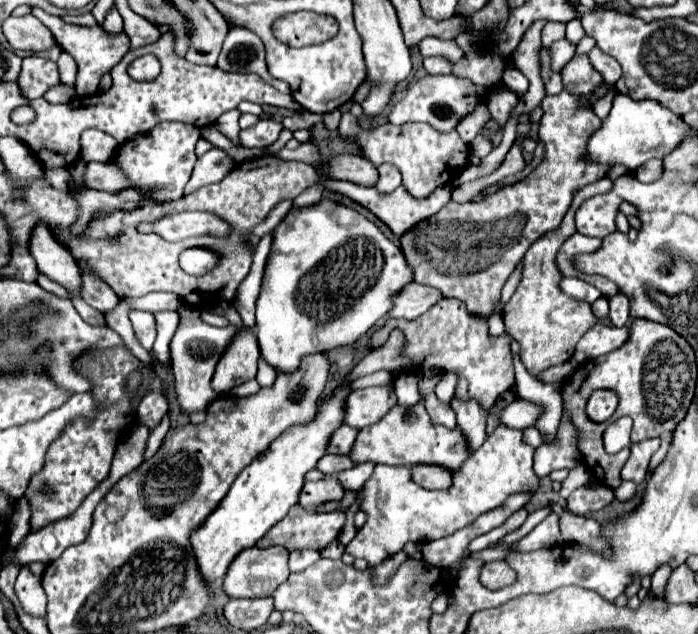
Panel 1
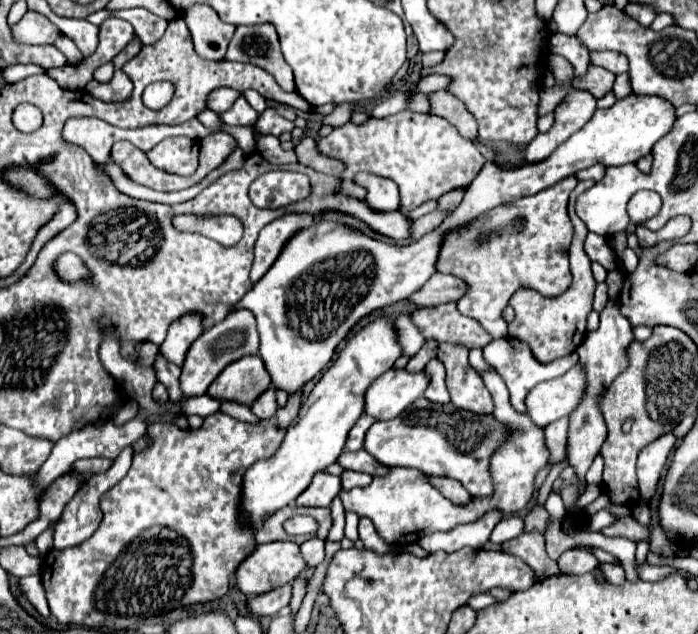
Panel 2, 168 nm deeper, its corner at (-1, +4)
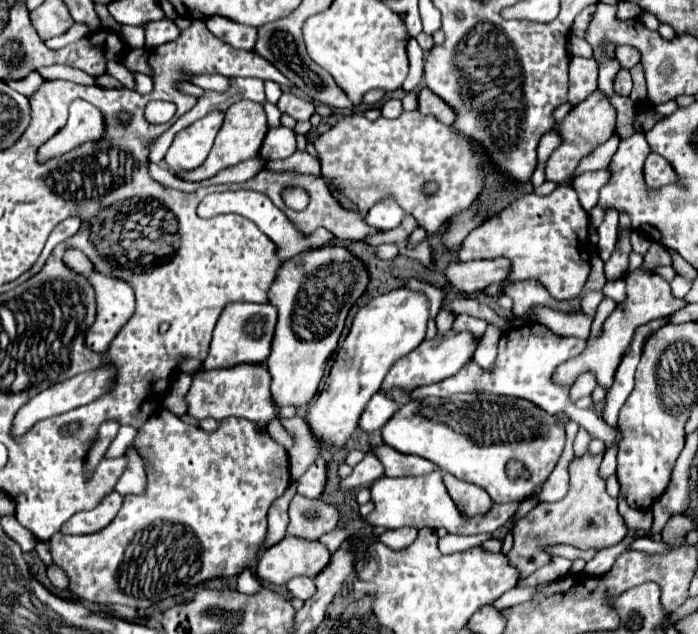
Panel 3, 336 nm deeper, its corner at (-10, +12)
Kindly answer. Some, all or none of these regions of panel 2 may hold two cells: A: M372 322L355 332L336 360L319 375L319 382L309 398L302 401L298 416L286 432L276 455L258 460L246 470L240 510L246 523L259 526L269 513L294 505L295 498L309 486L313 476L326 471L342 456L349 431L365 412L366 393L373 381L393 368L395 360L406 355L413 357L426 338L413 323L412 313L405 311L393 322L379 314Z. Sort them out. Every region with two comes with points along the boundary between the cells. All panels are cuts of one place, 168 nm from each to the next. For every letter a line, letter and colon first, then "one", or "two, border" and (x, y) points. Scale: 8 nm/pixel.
A: two, border (394, 321), (393, 325), (403, 354)

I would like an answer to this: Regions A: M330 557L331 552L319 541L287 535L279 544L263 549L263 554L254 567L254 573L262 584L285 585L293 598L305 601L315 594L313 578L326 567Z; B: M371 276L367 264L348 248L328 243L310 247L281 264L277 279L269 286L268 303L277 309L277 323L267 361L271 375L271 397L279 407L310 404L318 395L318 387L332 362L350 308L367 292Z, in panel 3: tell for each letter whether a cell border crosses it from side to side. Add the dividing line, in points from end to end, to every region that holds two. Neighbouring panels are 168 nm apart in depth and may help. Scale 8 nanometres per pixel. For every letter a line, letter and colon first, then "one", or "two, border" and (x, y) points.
A: two, border (312, 579), (298, 575), (289, 579), (284, 584)
B: one

